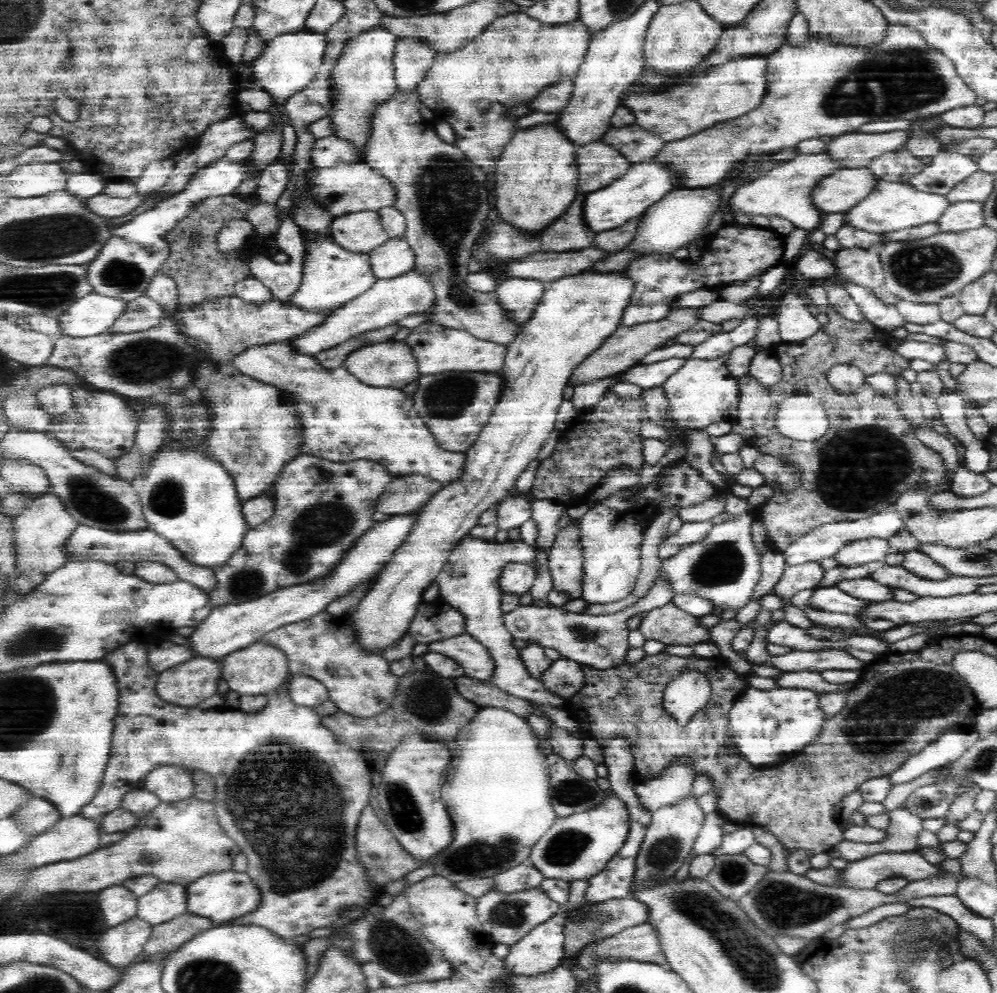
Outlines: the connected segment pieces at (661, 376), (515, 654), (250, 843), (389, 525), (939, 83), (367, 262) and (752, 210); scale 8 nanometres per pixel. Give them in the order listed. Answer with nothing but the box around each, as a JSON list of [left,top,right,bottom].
[[618,357,686,389],[435,536,564,708],[79,643,384,940],[189,511,420,658],[653,24,977,189],[289,230,376,312],[725,151,842,230]]

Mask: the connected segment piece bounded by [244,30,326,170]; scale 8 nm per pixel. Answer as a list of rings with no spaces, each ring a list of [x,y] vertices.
[[[300,30],[296,32],[281,34],[269,40],[263,51],[252,61],[244,63],[249,67],[249,76],[253,82],[253,88],[266,91],[275,102],[276,114],[282,122],[282,148],[280,158],[286,169],[291,168],[292,152],[296,144],[296,132],[289,123],[290,118],[285,114],[285,102],[296,92],[306,88],[310,82],[316,78],[316,74],[323,64],[326,52],[325,33],[310,30]]]

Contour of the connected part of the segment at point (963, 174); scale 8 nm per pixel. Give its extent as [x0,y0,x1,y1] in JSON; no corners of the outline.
[908,151,978,195]

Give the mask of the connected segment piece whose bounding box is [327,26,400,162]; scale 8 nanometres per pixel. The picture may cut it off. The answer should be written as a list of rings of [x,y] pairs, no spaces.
[[[380,26],[369,28],[361,32],[354,38],[348,40],[345,47],[340,53],[340,57],[335,60],[331,68],[330,78],[334,80],[335,96],[331,97],[331,109],[328,118],[331,118],[335,125],[336,138],[349,140],[357,152],[362,152],[359,160],[364,162],[364,152],[366,142],[368,142],[368,134],[370,132],[369,120],[372,119],[372,112],[376,110],[376,106],[380,106],[380,102],[392,98],[397,91],[395,81],[395,46],[400,38],[392,34],[390,30],[386,30]]]

